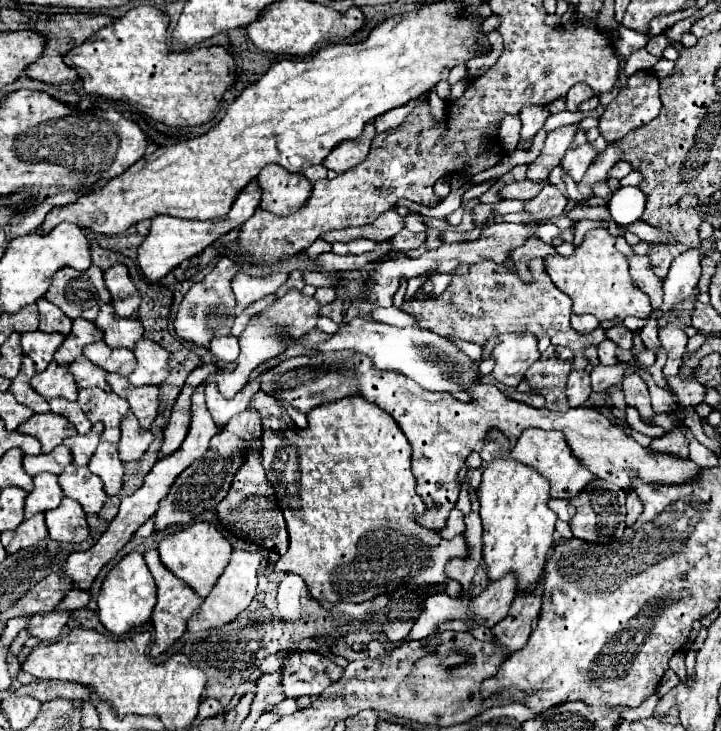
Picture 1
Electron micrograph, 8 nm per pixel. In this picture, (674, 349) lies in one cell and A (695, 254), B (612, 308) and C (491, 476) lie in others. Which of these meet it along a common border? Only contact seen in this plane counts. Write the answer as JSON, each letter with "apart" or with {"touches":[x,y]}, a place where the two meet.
{"A":{"touches":[684,298]},"B":"apart","C":"apart"}

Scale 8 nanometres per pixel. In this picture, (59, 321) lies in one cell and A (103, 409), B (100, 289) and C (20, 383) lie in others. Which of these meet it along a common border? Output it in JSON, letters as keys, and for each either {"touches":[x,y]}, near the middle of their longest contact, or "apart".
{"A":"apart","B":{"touches":[58,307]},"C":"apart"}

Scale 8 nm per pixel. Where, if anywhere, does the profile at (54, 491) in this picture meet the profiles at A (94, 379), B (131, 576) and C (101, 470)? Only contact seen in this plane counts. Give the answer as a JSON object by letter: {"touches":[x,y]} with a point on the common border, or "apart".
{"A":"apart","B":"apart","C":"apart"}

